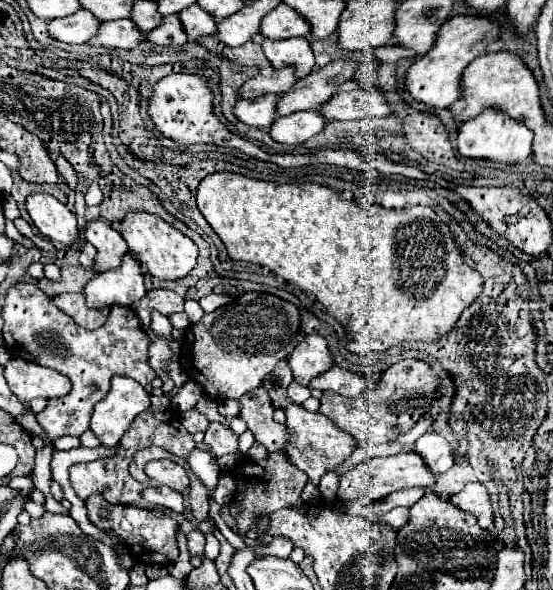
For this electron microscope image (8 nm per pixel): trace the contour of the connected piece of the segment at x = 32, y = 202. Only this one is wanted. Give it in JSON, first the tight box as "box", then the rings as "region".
{"box":[25,193,81,247],"region":[[[35,193],[27,197],[25,207],[41,235],[67,247],[79,243],[81,229],[77,225],[77,217],[67,209],[65,203],[57,201],[53,195]]]}

